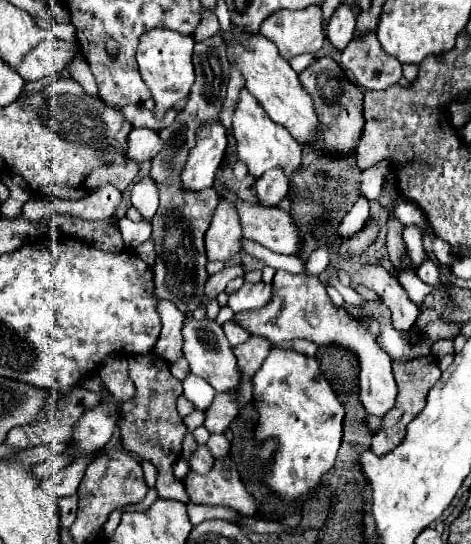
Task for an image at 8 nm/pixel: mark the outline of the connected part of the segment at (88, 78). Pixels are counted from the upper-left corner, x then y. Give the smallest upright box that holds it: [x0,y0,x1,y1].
[68,59,100,99]

